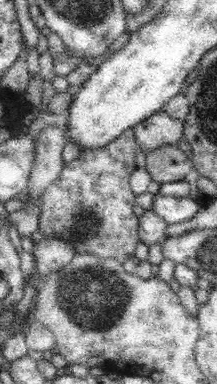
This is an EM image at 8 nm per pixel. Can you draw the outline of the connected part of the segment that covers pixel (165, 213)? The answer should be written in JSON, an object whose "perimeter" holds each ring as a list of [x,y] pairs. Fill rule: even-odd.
{"perimeter":[[[158,192],[153,196],[150,210],[154,211],[161,219],[164,219],[168,225],[171,225],[193,217],[201,201],[198,200],[197,204],[190,197],[176,198]]]}

